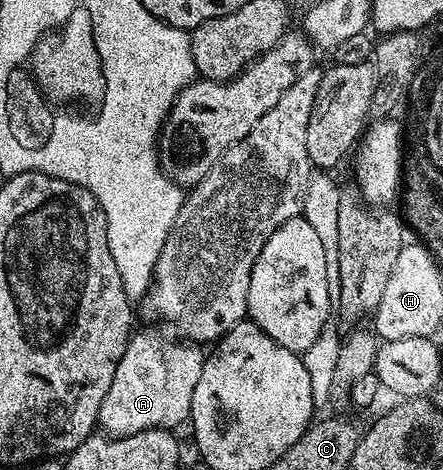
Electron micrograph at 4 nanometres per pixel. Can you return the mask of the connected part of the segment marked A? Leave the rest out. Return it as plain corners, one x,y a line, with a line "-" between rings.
132,332
99,412
98,428
108,438
128,437
150,429
171,431
174,425
190,418
193,391
197,391
201,380
205,353
198,344
178,340
170,341
159,333

